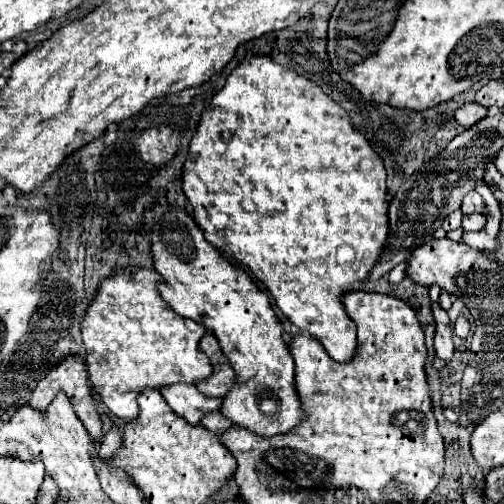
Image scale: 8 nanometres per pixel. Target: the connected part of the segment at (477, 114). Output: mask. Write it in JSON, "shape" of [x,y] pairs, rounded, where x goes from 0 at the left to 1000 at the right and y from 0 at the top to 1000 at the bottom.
{"shape":[[[931,202],[931,206],[919,206],[915,214],[903,218],[903,238],[919,254],[927,254],[927,250],[938,250],[942,242],[950,242],[950,234],[962,234],[962,226],[966,226],[966,214],[950,210],[942,202]]]}

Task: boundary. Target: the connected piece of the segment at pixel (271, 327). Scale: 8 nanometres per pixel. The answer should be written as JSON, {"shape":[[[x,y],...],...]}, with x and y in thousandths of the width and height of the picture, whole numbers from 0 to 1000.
{"shape":[[[343,413],[335,425],[327,425],[323,440],[308,448],[300,492],[304,492],[308,536],[327,556],[315,567],[327,599],[351,623],[359,623],[375,635],[387,635],[387,639],[403,643],[415,659],[423,659],[470,742],[466,770],[458,770],[458,778],[446,786],[438,821],[450,833],[458,833],[458,841],[498,853],[502,861],[522,865],[522,869],[538,869],[546,861],[565,861],[569,853],[581,853],[585,845],[593,845],[605,829],[605,817],[597,806],[593,778],[585,770],[585,722],[581,722],[573,687],[562,675],[562,643],[554,639],[550,623],[542,619],[530,583],[510,571],[510,563],[490,548],[486,536],[454,524],[438,508],[438,500],[407,476],[399,452],[387,444],[387,437],[367,417]]]}

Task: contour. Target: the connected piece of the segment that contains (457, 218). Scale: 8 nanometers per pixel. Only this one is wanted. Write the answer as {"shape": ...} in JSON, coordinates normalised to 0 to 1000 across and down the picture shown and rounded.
{"shape":[[[915,417],[897,421],[891,425],[891,429],[887,429],[887,433],[883,433],[877,452],[885,460],[903,456],[903,454],[915,450],[917,433],[919,433],[919,421]]]}

